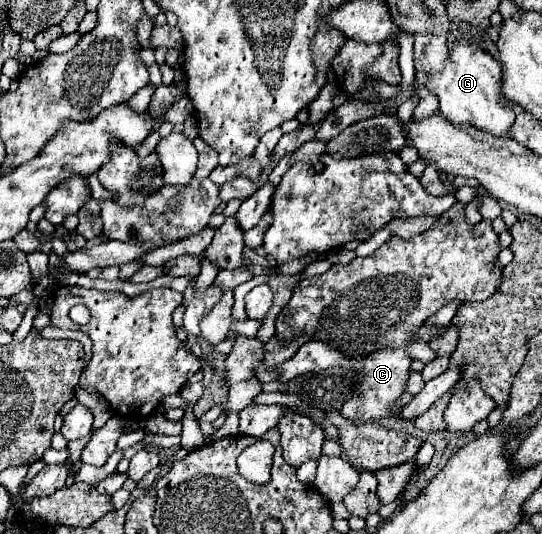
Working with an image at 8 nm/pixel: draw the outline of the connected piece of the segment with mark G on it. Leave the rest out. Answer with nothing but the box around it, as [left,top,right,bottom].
[429,43,515,137]

